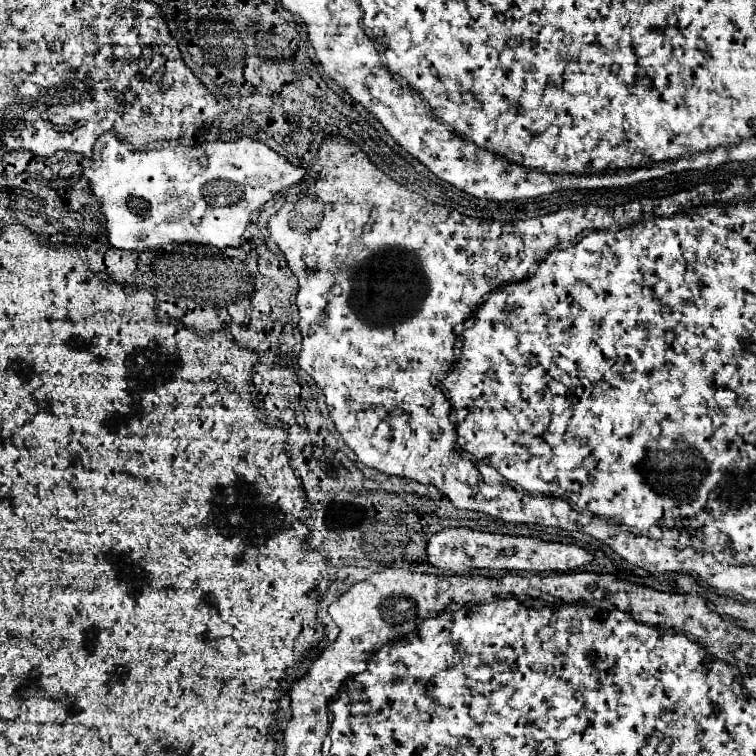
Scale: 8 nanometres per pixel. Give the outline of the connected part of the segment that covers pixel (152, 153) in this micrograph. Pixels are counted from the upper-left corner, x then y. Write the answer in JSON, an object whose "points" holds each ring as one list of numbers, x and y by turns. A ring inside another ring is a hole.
{"points":[[108,132,97,140,92,163,93,166,85,167,82,172,102,206,102,214,106,216,110,244,122,250,156,250,168,244,186,242,238,248,242,244,244,228,250,222,250,214,272,200,284,184,298,184,306,174,306,168,292,164,288,158,276,154,264,142,254,138,128,152,127,145,116,138,114,132]]}

